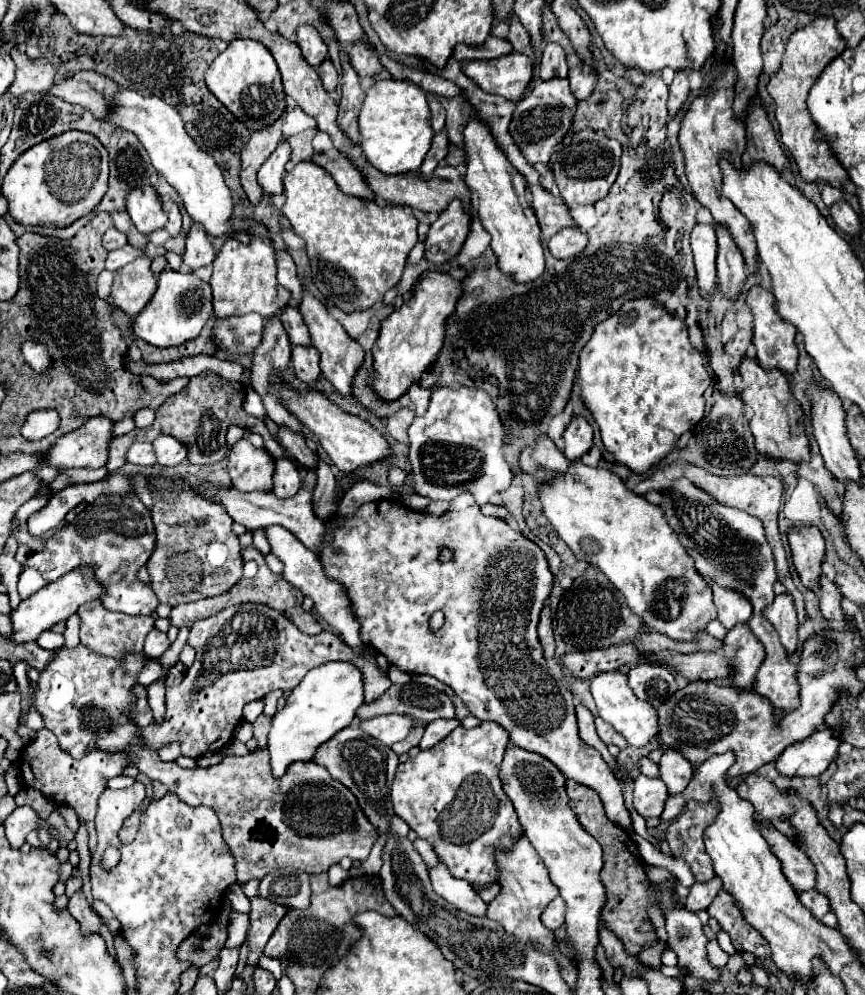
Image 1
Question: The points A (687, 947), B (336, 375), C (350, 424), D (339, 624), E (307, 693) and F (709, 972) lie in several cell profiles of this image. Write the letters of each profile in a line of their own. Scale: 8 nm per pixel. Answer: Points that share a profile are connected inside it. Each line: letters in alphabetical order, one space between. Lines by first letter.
A F
B
C
D
E

